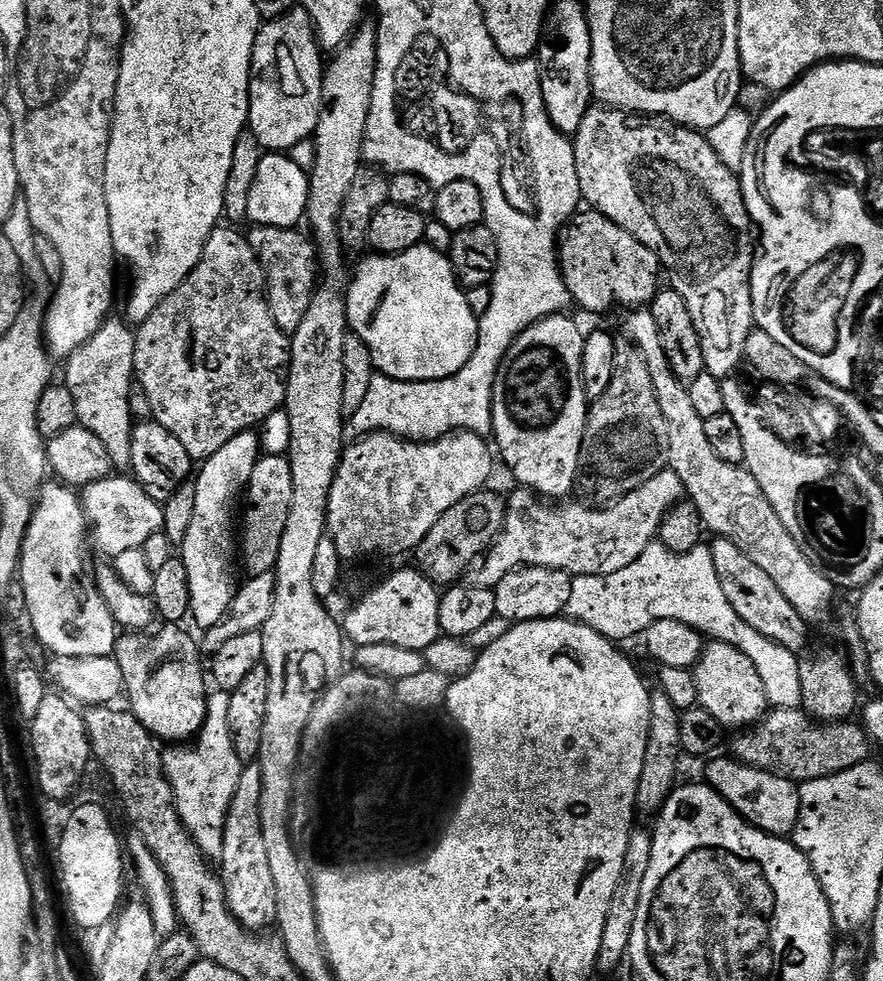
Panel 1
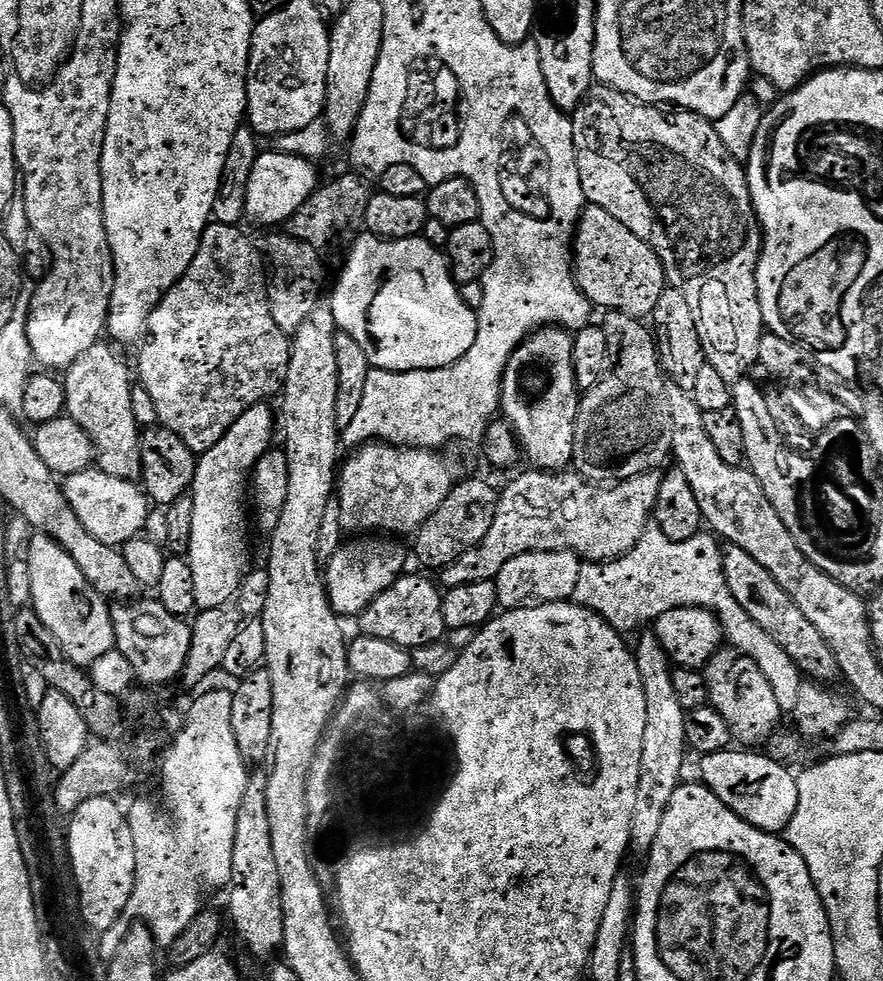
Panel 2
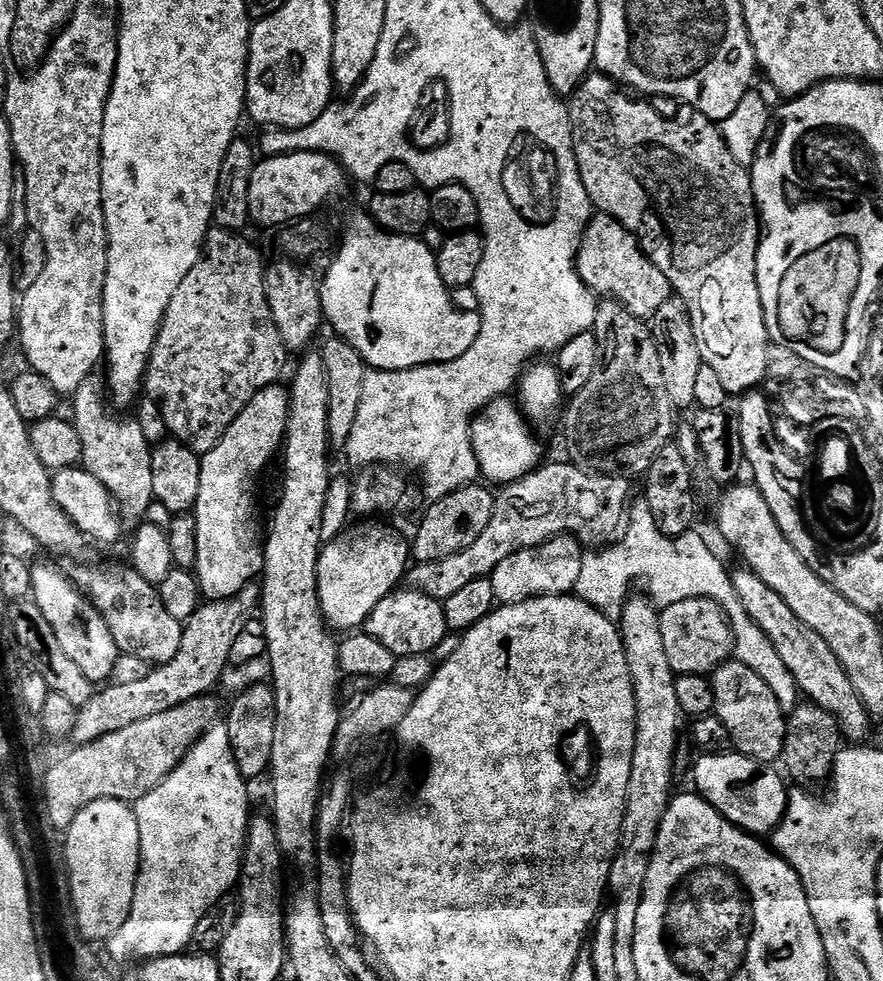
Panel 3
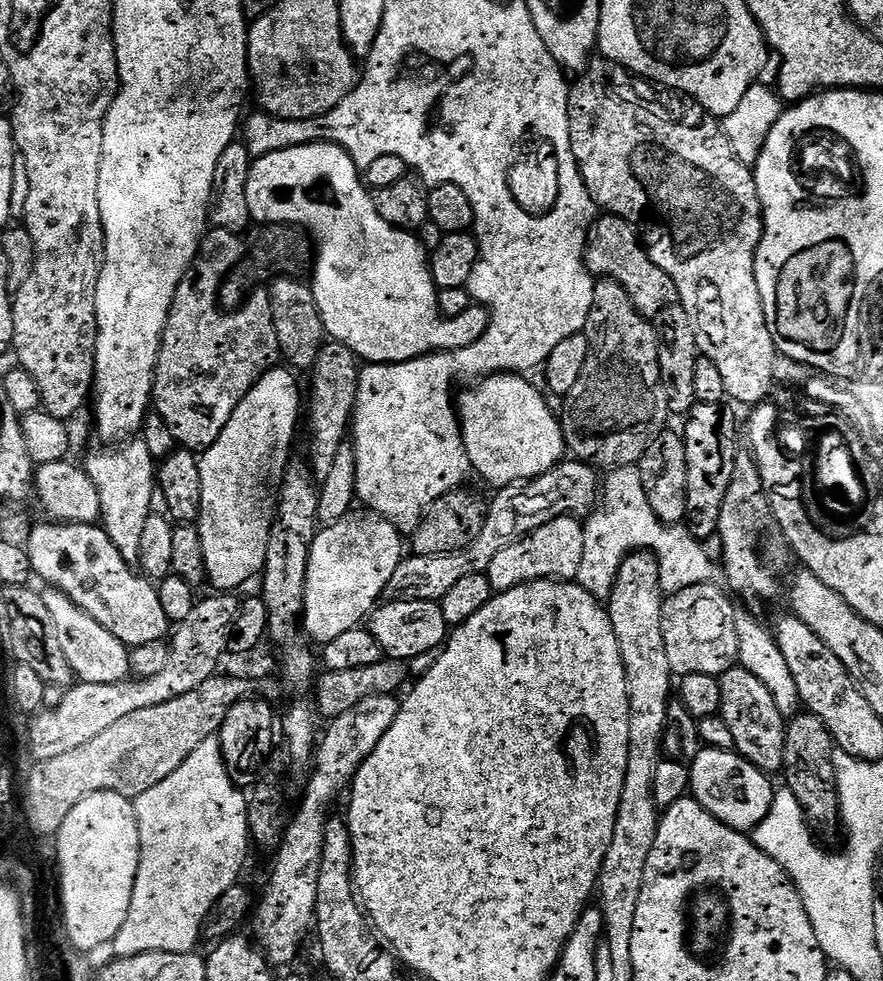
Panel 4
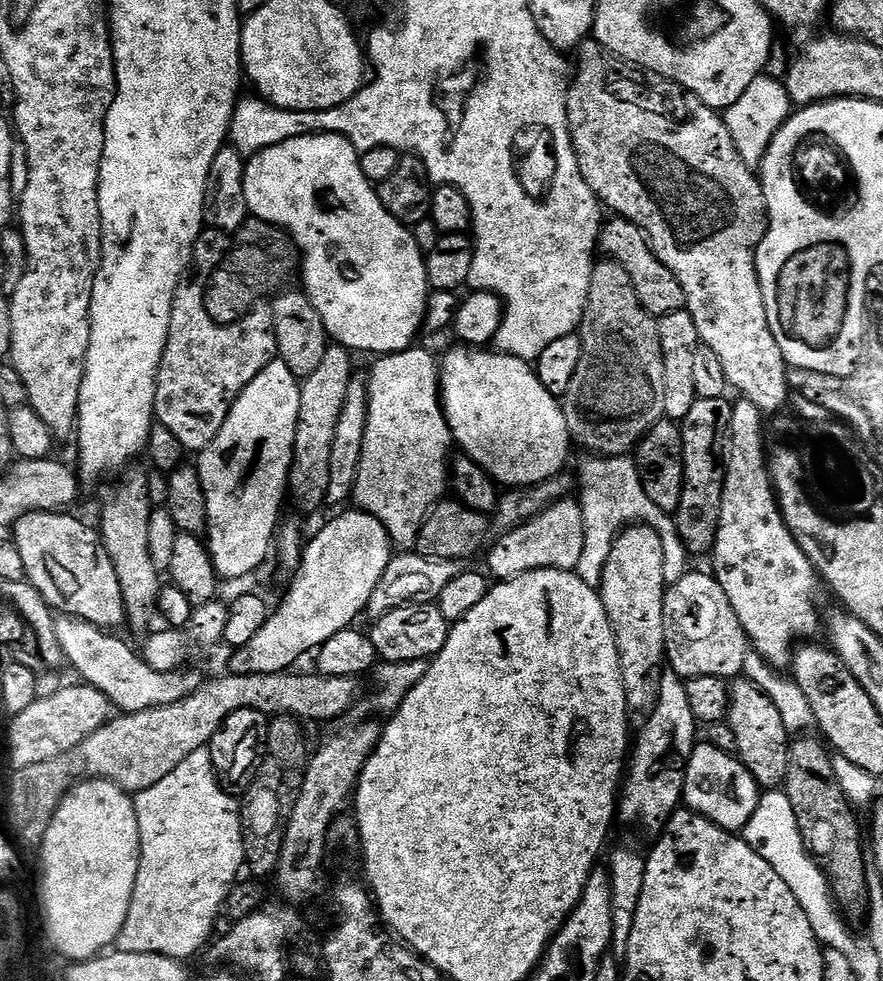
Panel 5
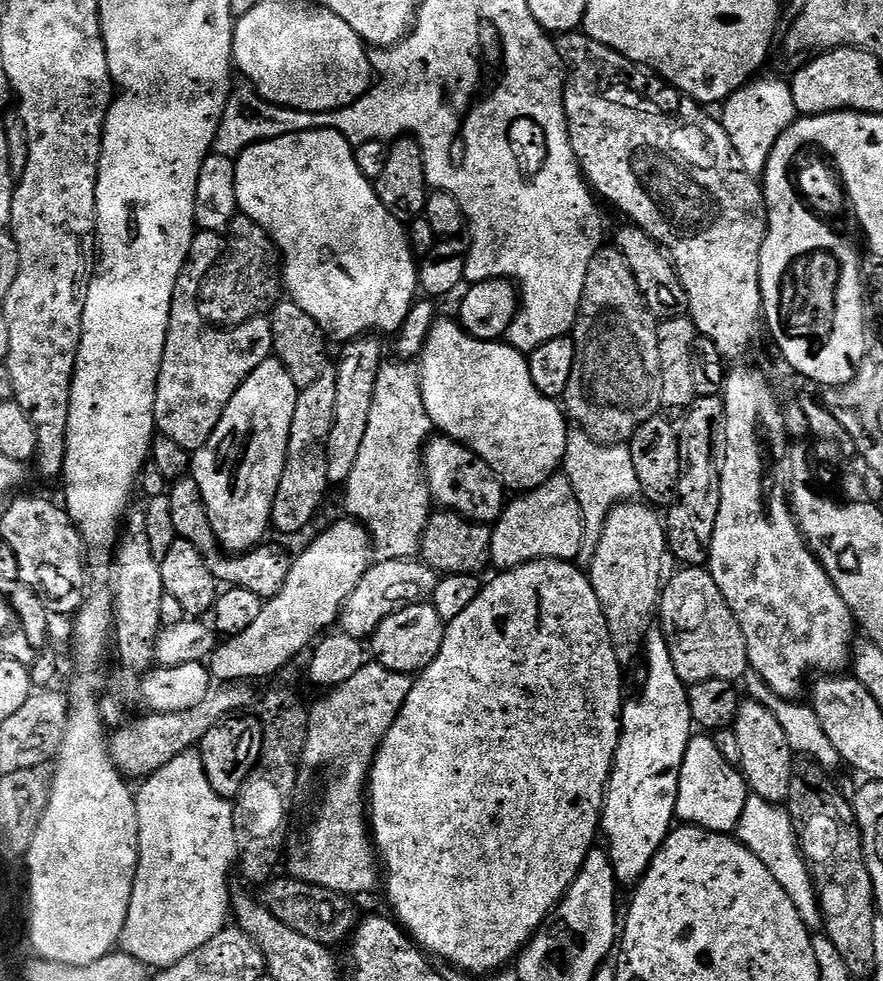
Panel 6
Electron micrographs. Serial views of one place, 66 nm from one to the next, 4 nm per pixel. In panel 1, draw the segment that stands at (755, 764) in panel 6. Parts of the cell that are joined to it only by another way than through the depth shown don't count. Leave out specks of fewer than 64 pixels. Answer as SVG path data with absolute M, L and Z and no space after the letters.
M709 643L694 671L698 682L699 707L710 710L710 714L722 722L724 729L747 730L768 715L770 705L766 686L762 686L762 678L758 670L754 670L754 662L750 662L742 650L729 644Z

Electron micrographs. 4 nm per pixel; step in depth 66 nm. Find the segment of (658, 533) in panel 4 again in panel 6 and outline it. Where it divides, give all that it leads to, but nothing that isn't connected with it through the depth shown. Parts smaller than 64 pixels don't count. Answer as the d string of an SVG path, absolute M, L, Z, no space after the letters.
M573 431L568 436L562 470L578 498L587 533L599 533L604 527L605 518L616 505L633 501L640 496L632 449L627 445L599 444L596 440L589 439L584 432Z

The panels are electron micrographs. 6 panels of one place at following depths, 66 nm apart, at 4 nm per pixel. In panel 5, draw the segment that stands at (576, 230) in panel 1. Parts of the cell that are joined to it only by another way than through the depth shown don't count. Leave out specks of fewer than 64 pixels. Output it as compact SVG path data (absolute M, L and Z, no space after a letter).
M635 219L612 220L600 230L598 248L607 259L613 260L630 278L640 304L654 318L669 316L675 312L685 311L684 291L674 274L666 266L662 266L652 250L645 229L636 225Z

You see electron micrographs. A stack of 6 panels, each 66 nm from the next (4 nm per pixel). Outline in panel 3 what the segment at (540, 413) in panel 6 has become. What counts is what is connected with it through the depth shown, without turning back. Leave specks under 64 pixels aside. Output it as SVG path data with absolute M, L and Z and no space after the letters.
M512 398L492 400L473 419L472 445L478 458L481 477L485 481L493 480L488 482L507 486L541 467L540 440L532 433L531 427L533 428L533 425L529 417L522 411L521 405Z

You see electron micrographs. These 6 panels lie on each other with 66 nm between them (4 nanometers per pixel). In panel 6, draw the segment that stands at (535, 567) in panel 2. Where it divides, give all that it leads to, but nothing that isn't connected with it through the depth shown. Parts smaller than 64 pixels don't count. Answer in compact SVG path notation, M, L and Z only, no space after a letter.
M553 474L542 484L525 491L517 500L509 499L499 520L491 525L492 564L500 570L517 568L532 560L575 561L586 538L578 498L564 474Z

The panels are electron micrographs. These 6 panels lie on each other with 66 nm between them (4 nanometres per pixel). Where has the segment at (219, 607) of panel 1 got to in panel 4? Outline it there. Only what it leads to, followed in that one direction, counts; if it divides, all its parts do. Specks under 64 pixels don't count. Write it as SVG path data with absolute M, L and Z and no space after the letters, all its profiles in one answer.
M288 366L269 368L263 376L257 380L256 385L244 395L242 402L234 410L230 422L222 430L222 434L210 447L203 449L199 457L200 462L200 489L202 490L202 502L200 503L200 515L198 527L202 538L202 554L206 554L206 570L208 571L207 583L213 584L215 591L220 594L232 594L243 586L247 580L252 580L264 571L264 563L268 560L268 543L272 537L272 526L278 516L278 497L283 485L285 475L290 467L288 459L292 456L292 439L296 436L296 423L300 420L300 384L296 381L297 373Z

